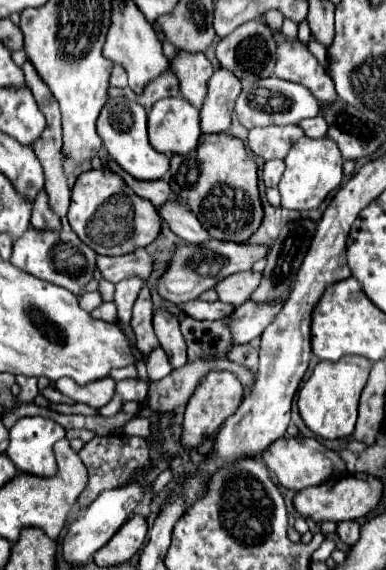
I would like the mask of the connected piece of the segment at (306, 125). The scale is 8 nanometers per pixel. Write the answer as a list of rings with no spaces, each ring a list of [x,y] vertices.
[[[316,116],[316,118],[308,118],[304,122],[300,122],[300,128],[304,130],[304,134],[308,138],[326,138],[328,134],[328,122],[324,120],[324,116]]]

